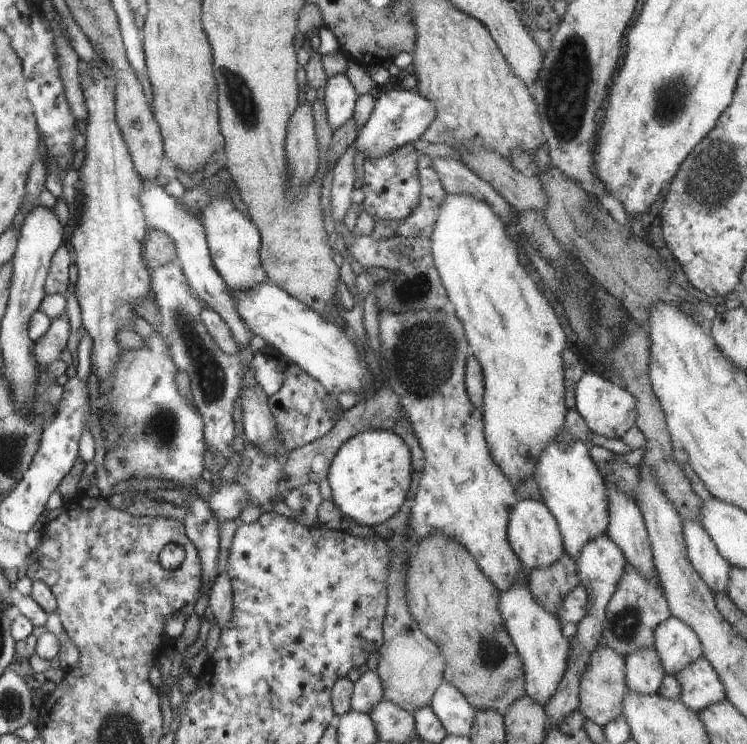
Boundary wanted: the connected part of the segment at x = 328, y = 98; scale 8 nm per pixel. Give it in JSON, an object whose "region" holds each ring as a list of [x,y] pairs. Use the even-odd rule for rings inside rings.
{"region":[[[336,74],[327,78],[324,102],[327,110],[328,126],[333,131],[354,116],[354,106],[358,94],[346,74]]]}

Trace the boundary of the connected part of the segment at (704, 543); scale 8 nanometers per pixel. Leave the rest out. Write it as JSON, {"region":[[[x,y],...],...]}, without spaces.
{"region":[[[683,520],[682,522],[682,534],[686,542],[686,552],[694,570],[700,575],[704,584],[712,590],[714,596],[716,596],[718,592],[726,593],[731,565],[727,560],[722,558],[722,555],[718,552],[716,545],[712,542],[712,539],[708,536],[708,533],[704,530],[701,523],[697,520]]]}

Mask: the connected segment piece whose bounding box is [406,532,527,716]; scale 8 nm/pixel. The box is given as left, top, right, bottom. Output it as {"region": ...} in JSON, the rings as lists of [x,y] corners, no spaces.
{"region":[[[434,532],[418,544],[406,575],[407,606],[422,634],[440,649],[445,660],[444,679],[456,686],[475,710],[495,710],[506,716],[516,700],[527,693],[524,664],[498,612],[496,587],[482,574],[472,555],[458,540]]]}

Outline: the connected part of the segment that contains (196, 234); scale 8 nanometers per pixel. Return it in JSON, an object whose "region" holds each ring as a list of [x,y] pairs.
{"region":[[[142,182],[140,204],[142,204],[142,210],[144,210],[146,216],[147,228],[166,232],[172,238],[172,242],[176,244],[176,262],[179,263],[193,296],[199,299],[203,305],[214,310],[226,322],[226,326],[230,328],[232,338],[238,344],[238,350],[240,352],[246,350],[253,334],[248,330],[246,322],[240,318],[240,314],[236,310],[233,290],[222,280],[222,277],[213,266],[202,223],[198,218],[194,218],[192,214],[188,214],[180,206],[178,199],[166,192],[165,186],[158,186],[156,182]]]}

